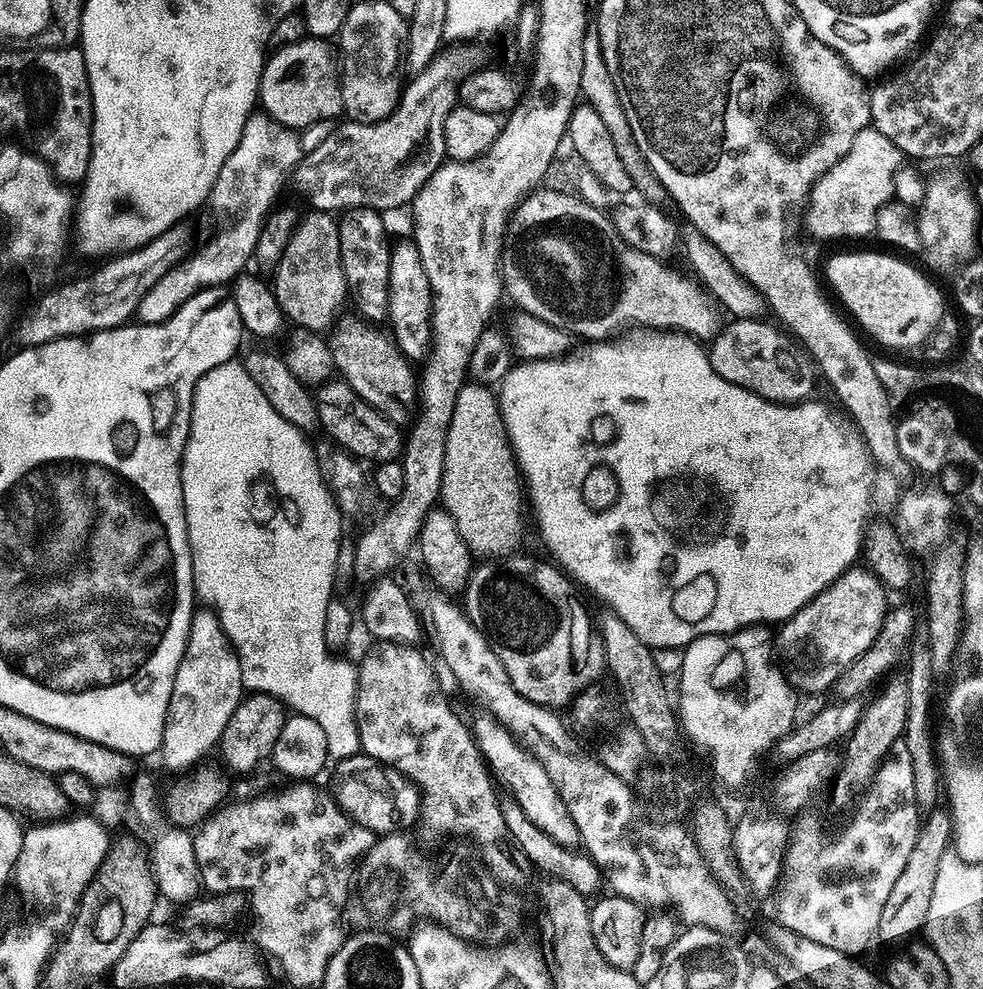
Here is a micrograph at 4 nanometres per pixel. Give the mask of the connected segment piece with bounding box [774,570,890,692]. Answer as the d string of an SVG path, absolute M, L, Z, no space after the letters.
M849 570L831 587L779 625L774 652L780 656L804 656L804 688L824 692L878 638L890 605L884 601L886 589L875 575Z

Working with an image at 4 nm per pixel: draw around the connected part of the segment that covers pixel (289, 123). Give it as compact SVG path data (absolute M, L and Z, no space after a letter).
M305 38L299 40L298 42L294 42L293 44L282 44L279 45L275 50L265 59L264 69L262 70L262 78L260 79L260 98L258 101L259 107L263 109L263 111L270 117L271 120L276 120L277 123L281 124L286 128L295 128L297 130L303 130L309 128L311 124L317 124L318 122L322 122L323 120L327 120L329 122L335 121L335 116L338 117L344 111L344 103L342 102L342 94L340 93L340 82L338 79L338 64L334 59L334 52L328 49L330 46L328 40L318 40L315 38Z

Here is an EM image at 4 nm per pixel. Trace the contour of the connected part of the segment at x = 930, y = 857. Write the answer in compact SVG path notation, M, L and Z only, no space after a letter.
M950 818L944 820L925 819L920 825L918 842L914 842L914 850L910 850L910 859L905 869L894 882L894 890L890 890L890 898L886 898L884 909L880 915L879 939L898 940L911 932L919 933L926 922L926 914L930 910L930 897L934 894L934 882L938 878L938 862L942 862L942 854L949 851L954 840L954 822Z

